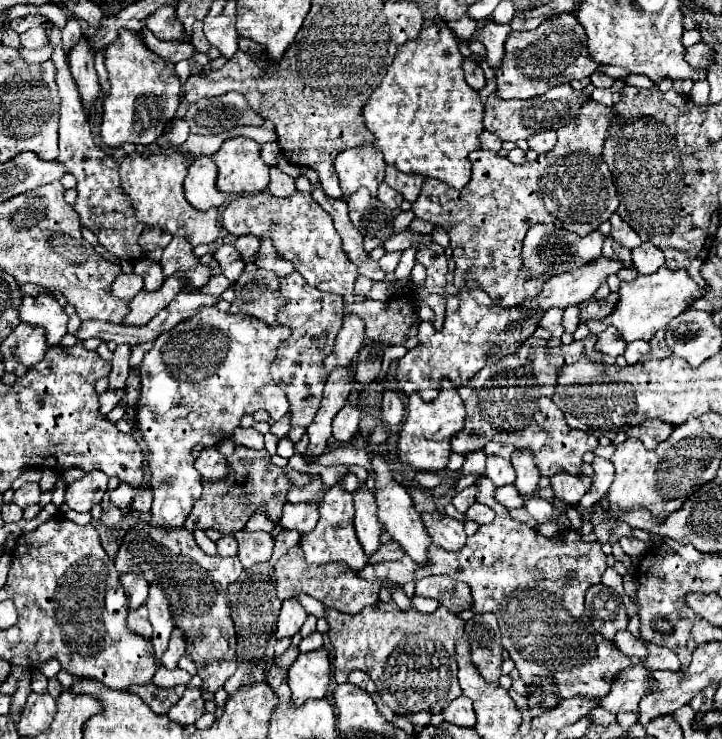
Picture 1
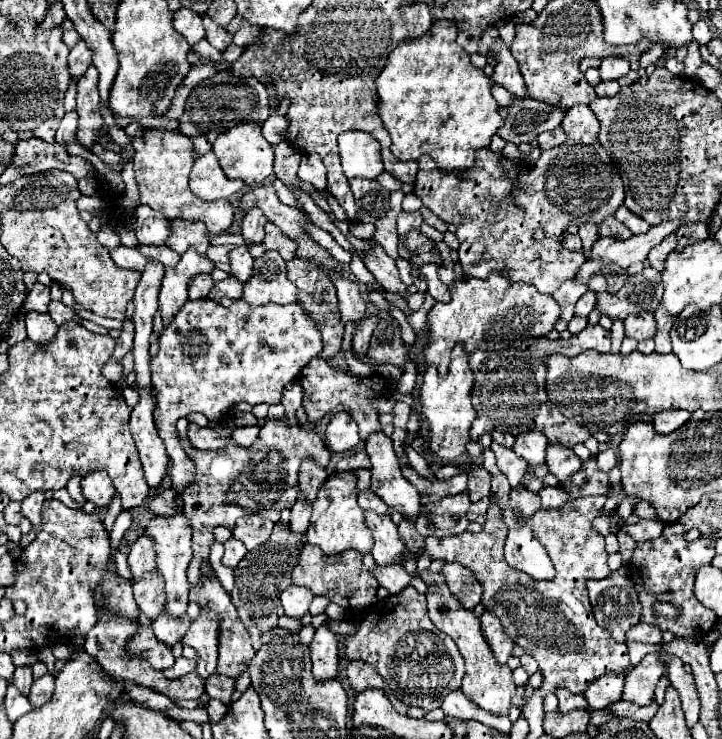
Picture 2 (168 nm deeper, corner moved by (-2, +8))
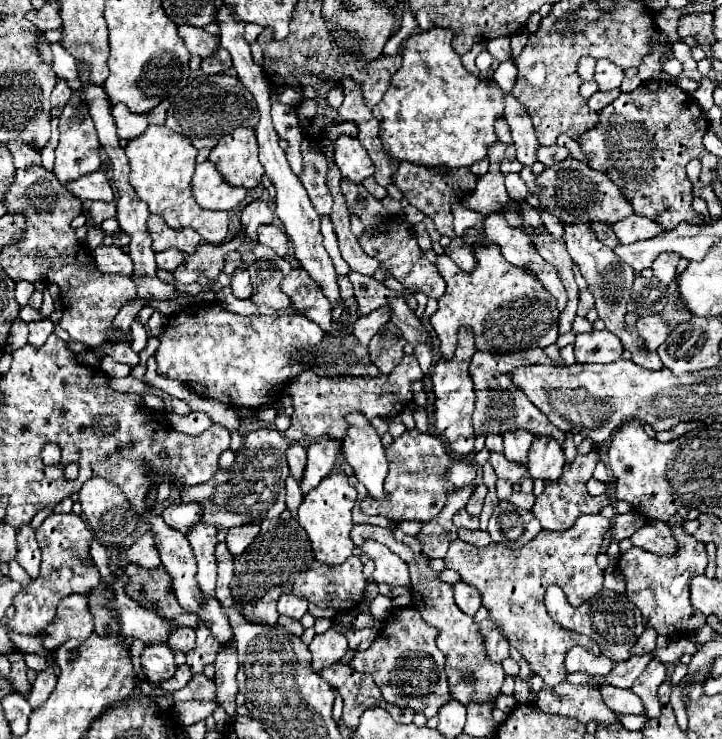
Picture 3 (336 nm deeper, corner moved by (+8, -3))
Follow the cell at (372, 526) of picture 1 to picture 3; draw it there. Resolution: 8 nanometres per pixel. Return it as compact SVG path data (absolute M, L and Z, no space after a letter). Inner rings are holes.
M367 540L361 546L363 554L367 554L373 562L375 562L375 582L385 582L389 586L405 586L407 590L411 590L411 578L409 578L409 568L407 564L395 556L387 546L375 542L375 540Z

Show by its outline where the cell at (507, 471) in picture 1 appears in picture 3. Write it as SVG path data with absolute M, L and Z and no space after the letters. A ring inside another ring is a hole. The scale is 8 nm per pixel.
M491 452L489 462L491 462L491 466L493 466L493 470L497 472L499 478L505 478L505 480L509 480L509 482L513 482L513 484L517 484L519 480L523 480L525 474L527 474L525 464L513 464L513 462L505 460L503 454Z

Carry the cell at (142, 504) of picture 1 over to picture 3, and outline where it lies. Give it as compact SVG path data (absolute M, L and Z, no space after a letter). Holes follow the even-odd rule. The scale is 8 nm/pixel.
M173 504L163 510L163 520L167 526L187 534L201 520L201 508L197 504Z

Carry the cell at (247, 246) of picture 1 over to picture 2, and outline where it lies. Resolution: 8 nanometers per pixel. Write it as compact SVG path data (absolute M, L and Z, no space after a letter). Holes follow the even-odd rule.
M253 209L247 213L247 217L243 217L243 223L241 223L241 235L243 239L259 245L263 243L263 237L265 237L265 215L259 211L259 209Z

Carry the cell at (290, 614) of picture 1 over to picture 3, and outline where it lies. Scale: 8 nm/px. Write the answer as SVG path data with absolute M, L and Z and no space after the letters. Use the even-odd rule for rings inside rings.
M283 594L279 598L277 610L279 610L279 614L291 616L293 620L301 620L303 614L307 612L307 606L309 606L309 602L305 598L299 598L299 596L293 596L293 594Z

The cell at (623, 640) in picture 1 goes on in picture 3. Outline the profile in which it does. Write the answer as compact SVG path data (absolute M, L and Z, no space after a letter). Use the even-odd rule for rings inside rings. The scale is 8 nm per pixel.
M647 628L643 632L643 636L637 640L637 644L633 646L633 654L643 656L643 654L653 652L655 650L655 640L657 640L657 632L653 632L653 628Z

